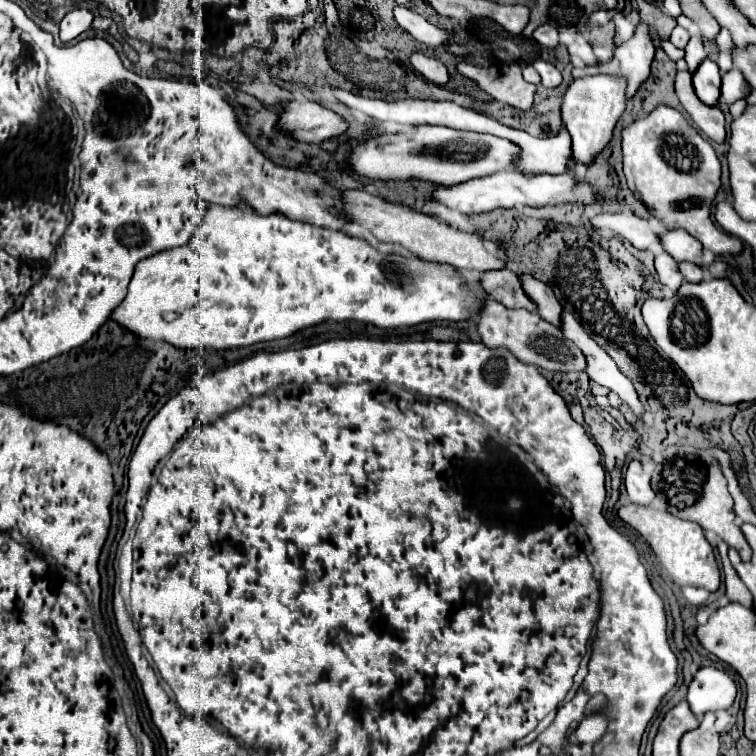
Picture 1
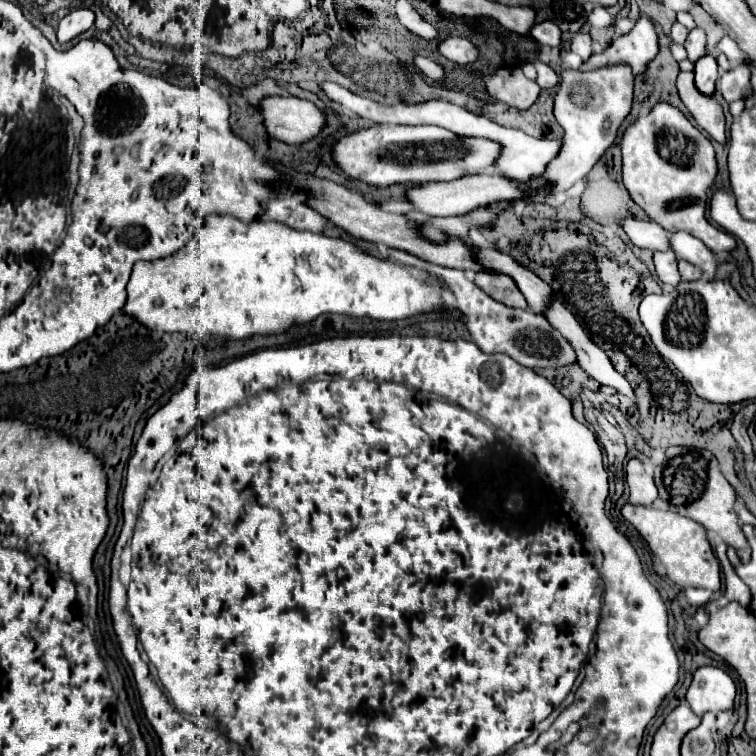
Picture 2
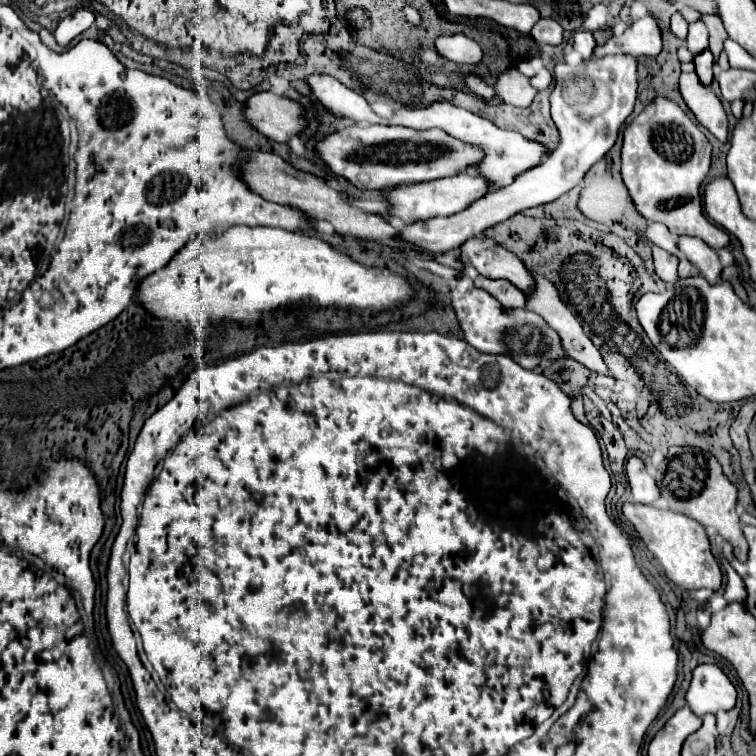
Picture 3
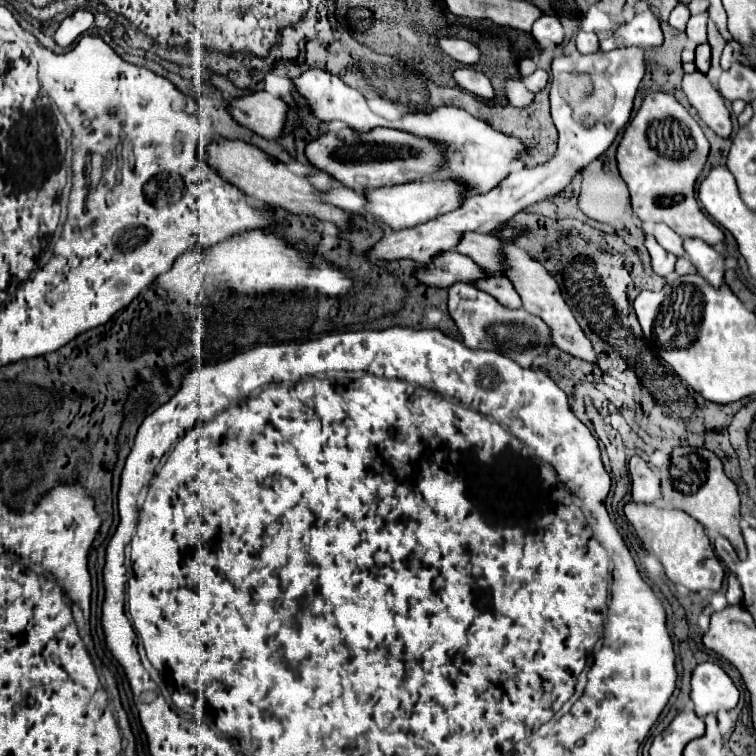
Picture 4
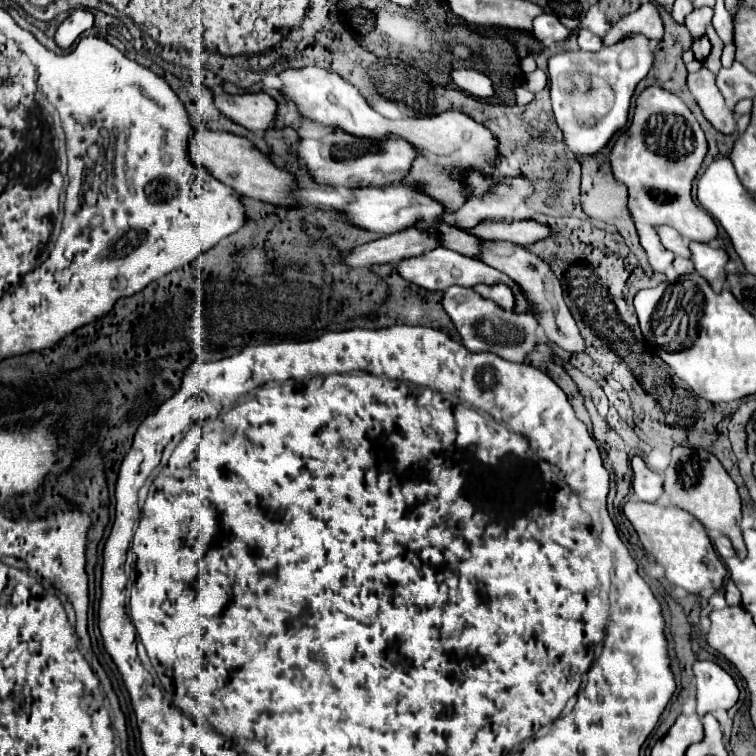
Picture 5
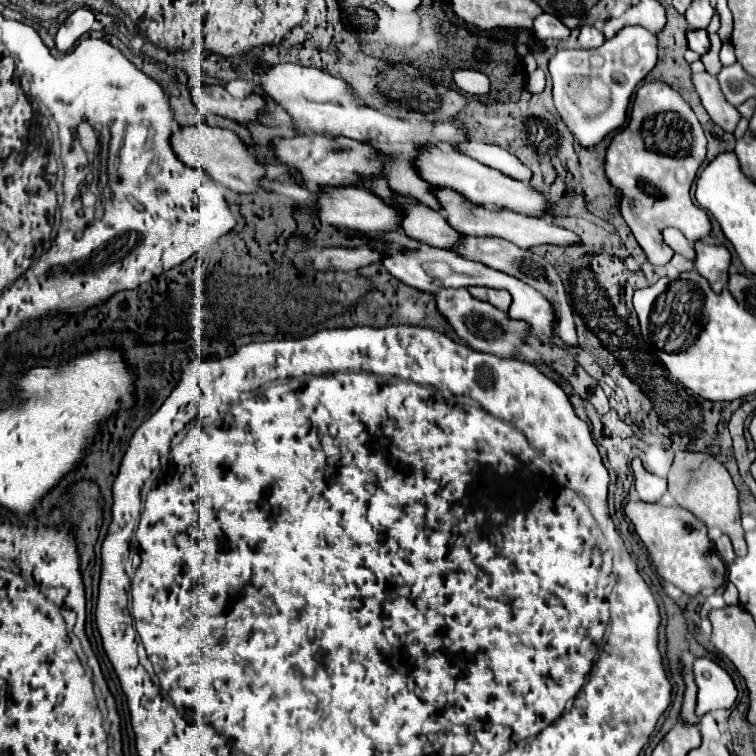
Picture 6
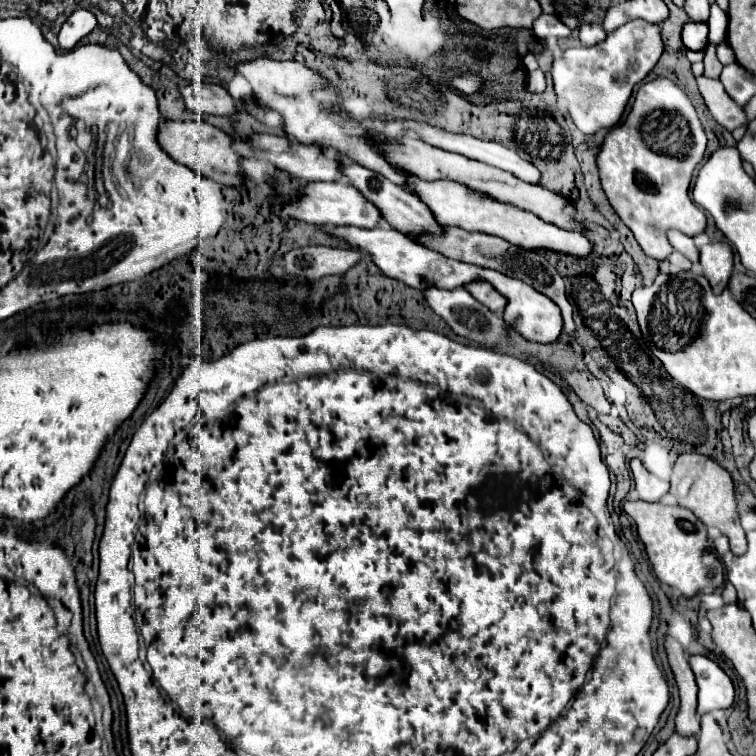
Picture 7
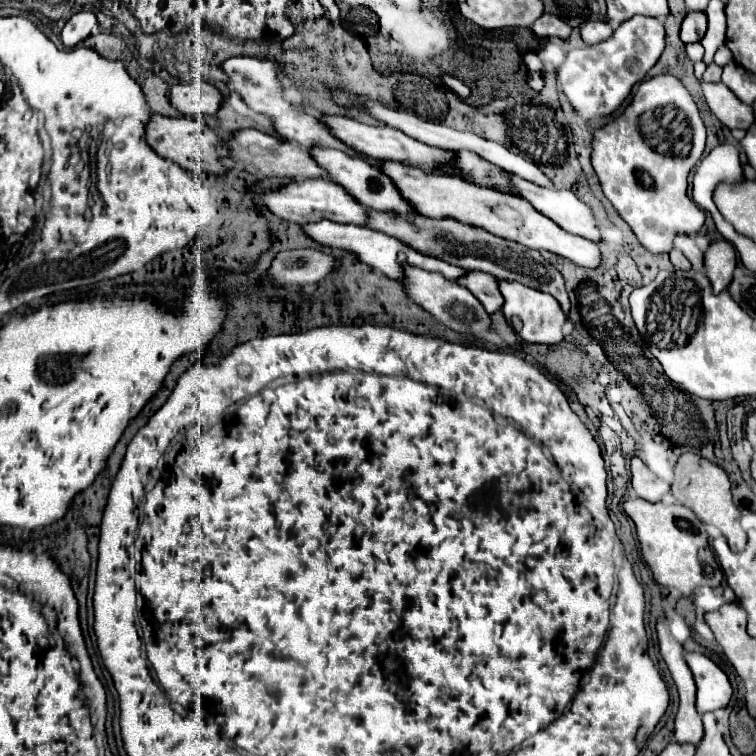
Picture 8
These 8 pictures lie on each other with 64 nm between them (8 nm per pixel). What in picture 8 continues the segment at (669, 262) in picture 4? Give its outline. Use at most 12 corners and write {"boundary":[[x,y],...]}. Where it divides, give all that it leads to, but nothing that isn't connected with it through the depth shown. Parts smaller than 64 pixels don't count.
{"boundary":[[672,74],[592,134],[604,196],[650,252],[698,232],[706,126]]}

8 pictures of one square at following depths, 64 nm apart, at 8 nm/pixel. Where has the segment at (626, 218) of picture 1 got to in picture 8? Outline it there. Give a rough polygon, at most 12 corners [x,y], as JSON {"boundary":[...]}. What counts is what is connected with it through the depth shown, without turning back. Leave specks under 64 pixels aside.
{"boundary":[[678,234],[674,246],[694,270],[702,272],[704,254],[692,236]]}

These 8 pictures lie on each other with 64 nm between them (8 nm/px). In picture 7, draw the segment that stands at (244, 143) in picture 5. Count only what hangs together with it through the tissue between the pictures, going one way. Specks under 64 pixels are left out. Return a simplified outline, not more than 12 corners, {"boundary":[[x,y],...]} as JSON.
{"boundary":[[202,120],[160,124],[160,148],[196,174],[242,184],[230,136]]}

